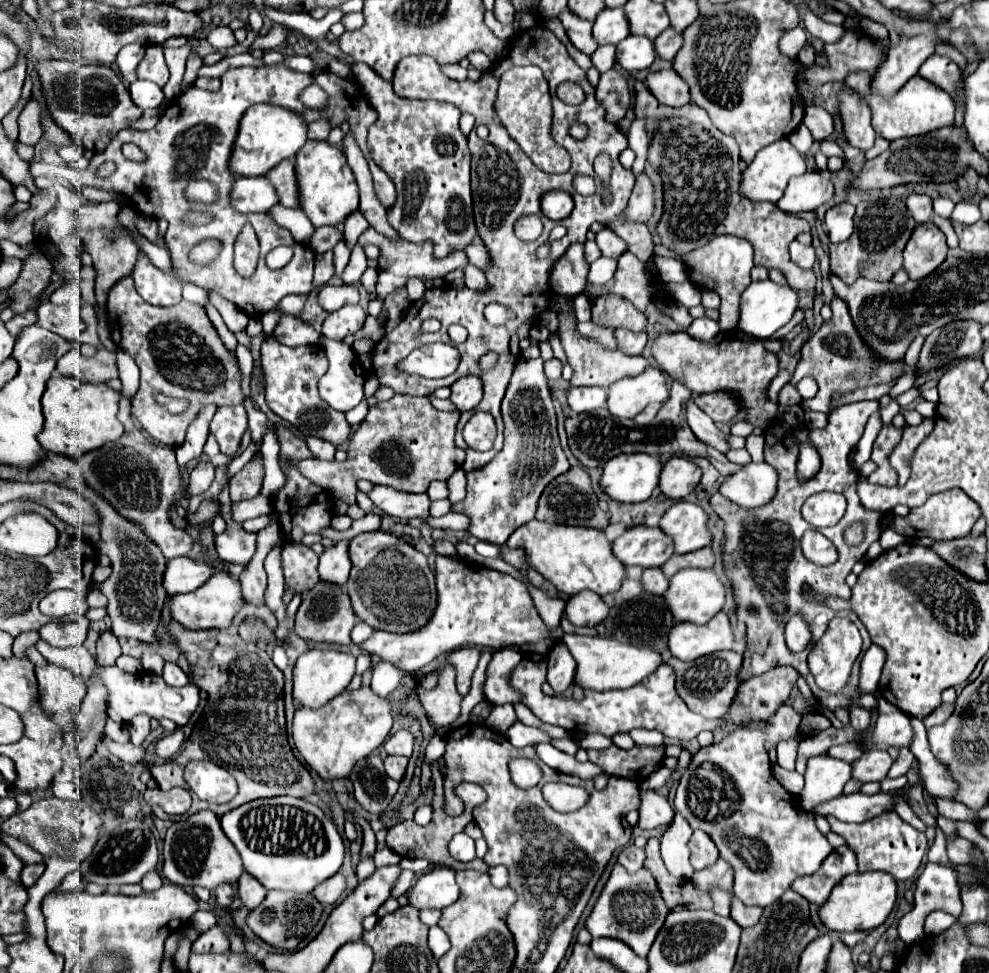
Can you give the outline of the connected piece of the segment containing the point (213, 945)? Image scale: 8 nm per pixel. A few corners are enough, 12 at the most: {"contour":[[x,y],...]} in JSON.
{"contour":[[214,926],[192,944],[194,954],[230,948],[224,932]]}

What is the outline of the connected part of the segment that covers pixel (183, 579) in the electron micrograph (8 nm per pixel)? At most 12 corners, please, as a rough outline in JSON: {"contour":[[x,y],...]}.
{"contour":[[188,556],[168,562],[168,594],[194,592],[214,572],[208,562]]}

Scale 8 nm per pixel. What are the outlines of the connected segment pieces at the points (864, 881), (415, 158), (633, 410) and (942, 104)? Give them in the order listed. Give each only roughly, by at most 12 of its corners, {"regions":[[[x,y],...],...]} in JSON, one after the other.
{"regions":[[[886,872],[840,880],[820,908],[834,932],[874,930],[896,902]],[[350,68],[378,112],[372,160],[388,220],[434,256],[478,234],[460,108],[394,96]],[[648,368],[608,388],[608,410],[634,418],[666,402],[664,372]],[[910,78],[892,102],[872,98],[872,124],[886,140],[954,124],[954,100]]]}

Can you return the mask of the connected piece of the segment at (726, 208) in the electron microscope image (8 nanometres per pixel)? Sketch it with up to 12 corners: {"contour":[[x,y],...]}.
{"contour":[[636,82],[664,182],[662,244],[732,234],[754,264],[814,290],[790,260],[806,220],[740,194],[740,152],[696,104]]}

